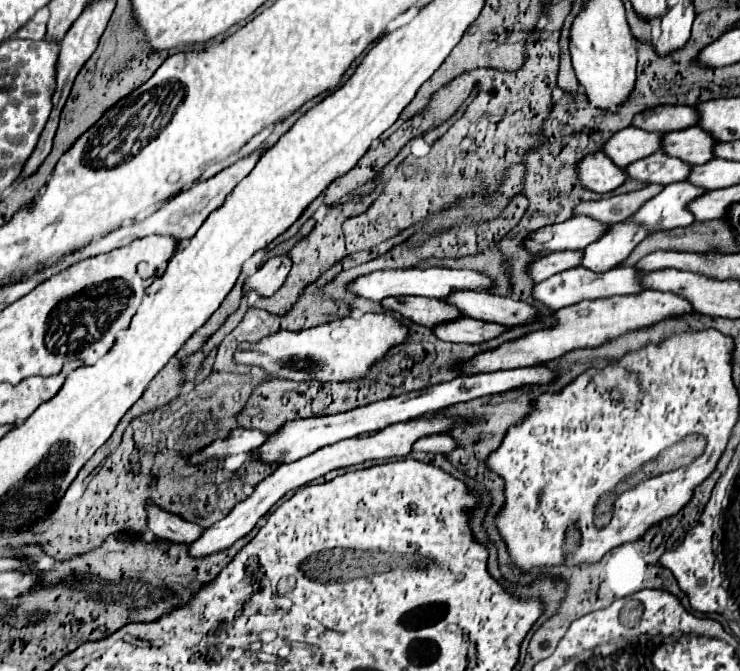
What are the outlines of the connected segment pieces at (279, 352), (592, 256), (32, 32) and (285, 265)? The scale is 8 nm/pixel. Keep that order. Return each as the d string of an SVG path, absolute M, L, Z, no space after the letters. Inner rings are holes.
M366 313L360 319L344 317L306 331L278 331L258 343L242 343L236 351L236 361L250 367L266 369L268 377L292 381L356 381L380 361L390 347L402 345L408 339L408 327L390 313Z
M688 181L666 185L664 191L658 193L656 197L652 197L648 203L644 203L638 213L634 213L626 221L614 223L602 239L598 239L596 243L588 245L584 249L584 261L582 261L582 265L586 269L592 269L594 273L606 273L608 269L620 267L628 259L628 255L634 251L634 247L648 233L656 233L656 231L664 231L664 229L674 229L674 227L686 227L686 225L690 225L694 221L694 217L688 211L688 203L694 201L696 197L700 197L700 193L706 193L706 191L708 189L700 189L696 185L688 185Z
M28 21L18 33L16 33L20 39L30 39L30 41L40 41L44 35L46 35L46 25L44 23L34 23L34 21Z
M280 255L280 257L272 257L264 263L262 269L258 269L246 283L244 283L244 293L256 291L260 297L272 297L280 285L284 283L288 271L292 267L290 257Z

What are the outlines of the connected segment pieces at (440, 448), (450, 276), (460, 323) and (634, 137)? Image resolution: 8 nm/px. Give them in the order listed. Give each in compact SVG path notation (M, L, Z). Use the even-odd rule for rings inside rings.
M430 435L430 437L422 437L414 443L414 451L428 451L428 453L452 453L452 449L460 445L452 435Z
M428 267L428 269L384 269L370 275L364 275L348 285L348 289L360 297L382 301L390 295L420 295L432 299L446 299L454 291L490 291L494 287L492 279L486 273L472 269L446 269L446 267Z
M460 317L456 321L438 325L434 329L434 335L442 341L452 341L452 343L484 343L502 335L504 331L508 331L508 327L478 321L472 317Z
M628 127L612 135L612 139L604 145L604 153L618 165L628 167L632 161L640 161L658 153L662 149L662 133L644 131L638 127Z

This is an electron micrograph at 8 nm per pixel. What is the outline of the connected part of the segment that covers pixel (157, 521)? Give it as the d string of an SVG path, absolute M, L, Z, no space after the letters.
M148 503L148 531L158 539L168 539L172 543L192 545L202 535L202 527L190 521L184 521L178 515L166 513L160 507Z

